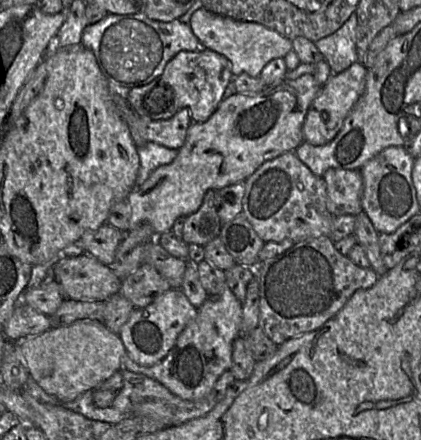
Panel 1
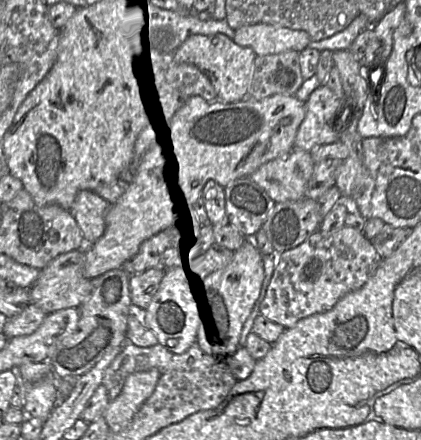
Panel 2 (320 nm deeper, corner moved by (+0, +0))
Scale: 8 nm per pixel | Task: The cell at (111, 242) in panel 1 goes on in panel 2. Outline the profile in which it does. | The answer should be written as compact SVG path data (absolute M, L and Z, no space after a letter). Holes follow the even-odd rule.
M91 190L77 193L70 209L86 245L95 243L105 231L105 215L110 203Z

